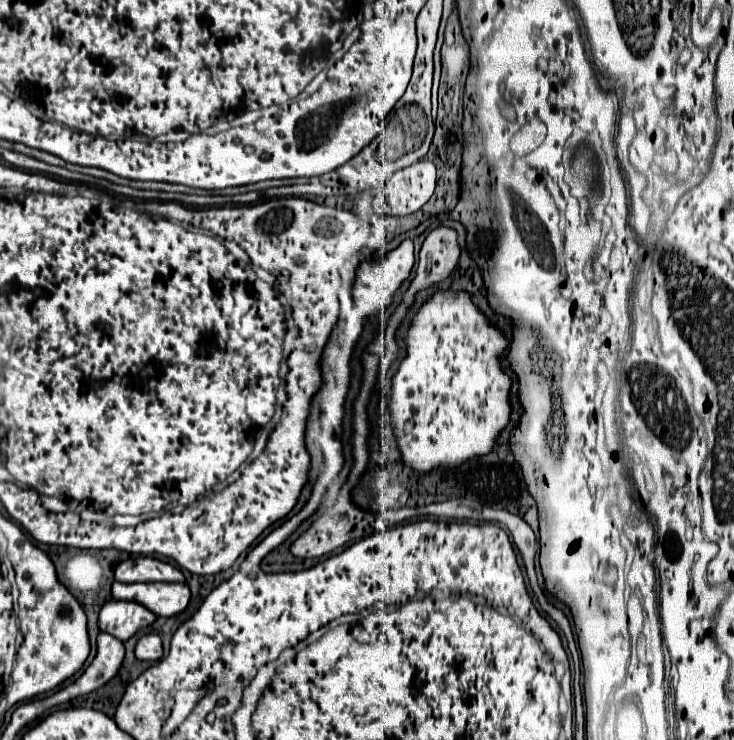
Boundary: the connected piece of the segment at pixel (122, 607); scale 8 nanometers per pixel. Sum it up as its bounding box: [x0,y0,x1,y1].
[99,601,155,641]

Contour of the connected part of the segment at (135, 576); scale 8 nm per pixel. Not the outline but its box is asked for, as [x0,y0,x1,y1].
[115,557,183,583]

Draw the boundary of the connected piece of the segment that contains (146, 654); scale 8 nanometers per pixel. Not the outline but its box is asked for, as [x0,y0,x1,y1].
[135,635,163,661]

